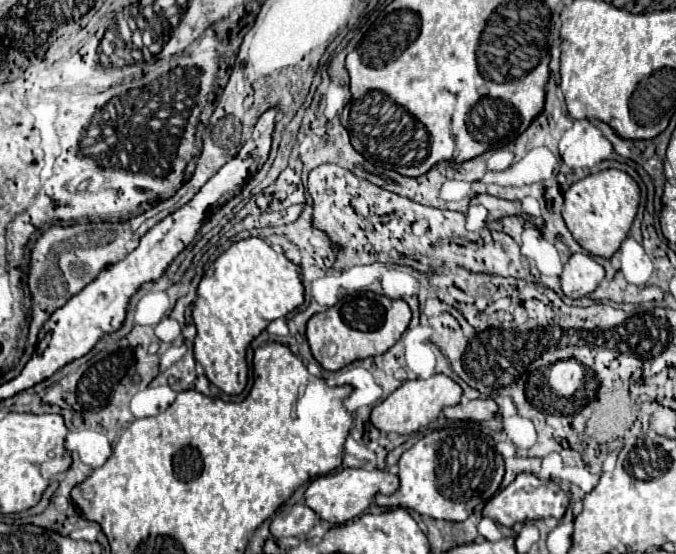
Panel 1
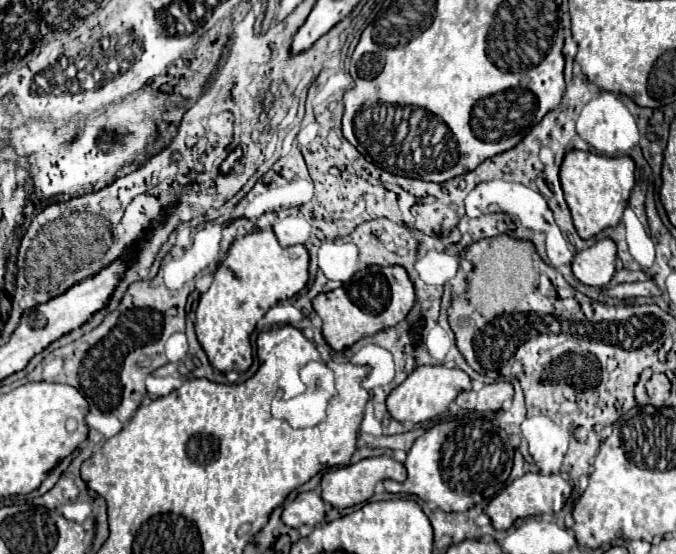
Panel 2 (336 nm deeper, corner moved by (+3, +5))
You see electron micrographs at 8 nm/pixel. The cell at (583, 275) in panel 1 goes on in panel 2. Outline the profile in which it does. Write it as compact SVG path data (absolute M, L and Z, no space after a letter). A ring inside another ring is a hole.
M603 238L573 258L573 276L585 286L605 286L613 278L617 248L613 240Z

